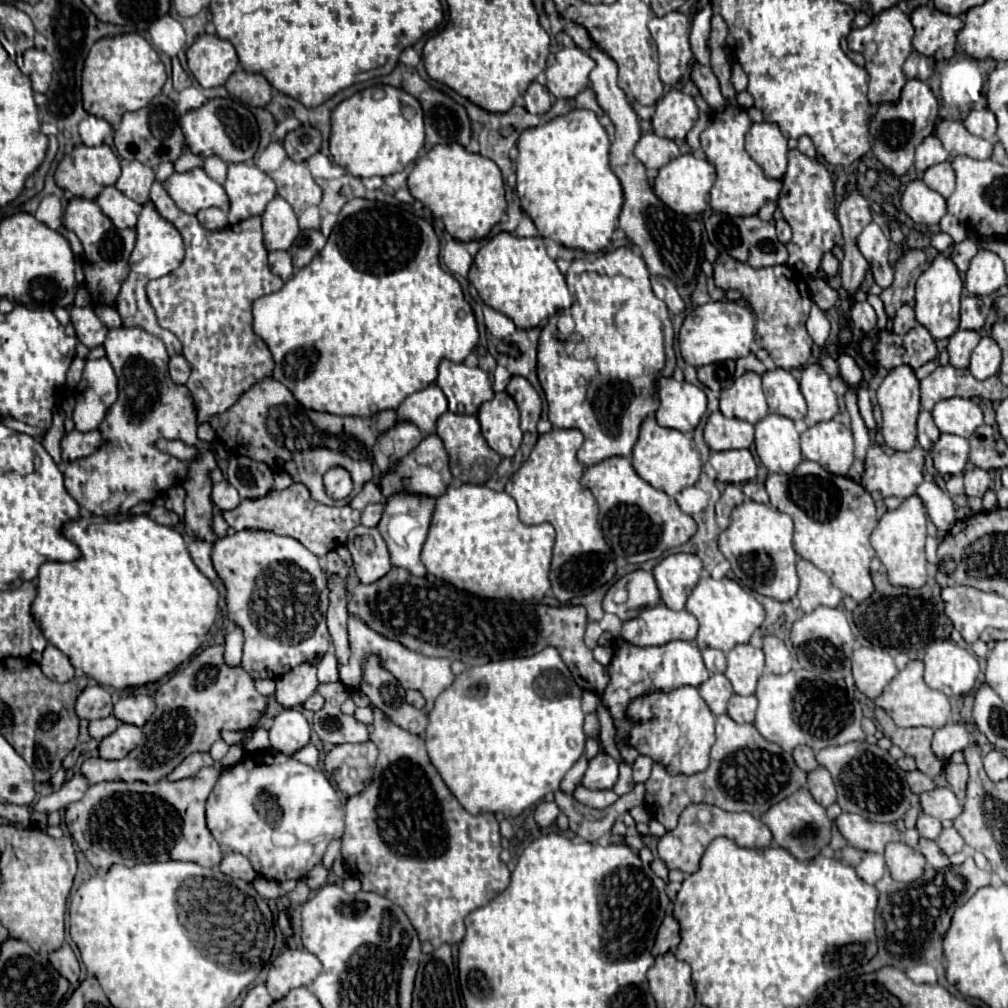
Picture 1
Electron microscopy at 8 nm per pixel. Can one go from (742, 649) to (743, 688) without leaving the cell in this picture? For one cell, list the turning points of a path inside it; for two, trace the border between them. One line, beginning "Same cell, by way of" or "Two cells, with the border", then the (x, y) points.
Same cell, by way of (744, 669)

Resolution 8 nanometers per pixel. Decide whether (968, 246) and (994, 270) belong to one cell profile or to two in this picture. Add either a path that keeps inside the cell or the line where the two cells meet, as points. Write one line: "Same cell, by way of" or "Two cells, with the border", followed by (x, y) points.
Two cells, with the border (963, 277), (964, 275), (966, 275), (967, 270), (969, 269), (971, 260), (977, 255), (977, 252), (980, 249)

